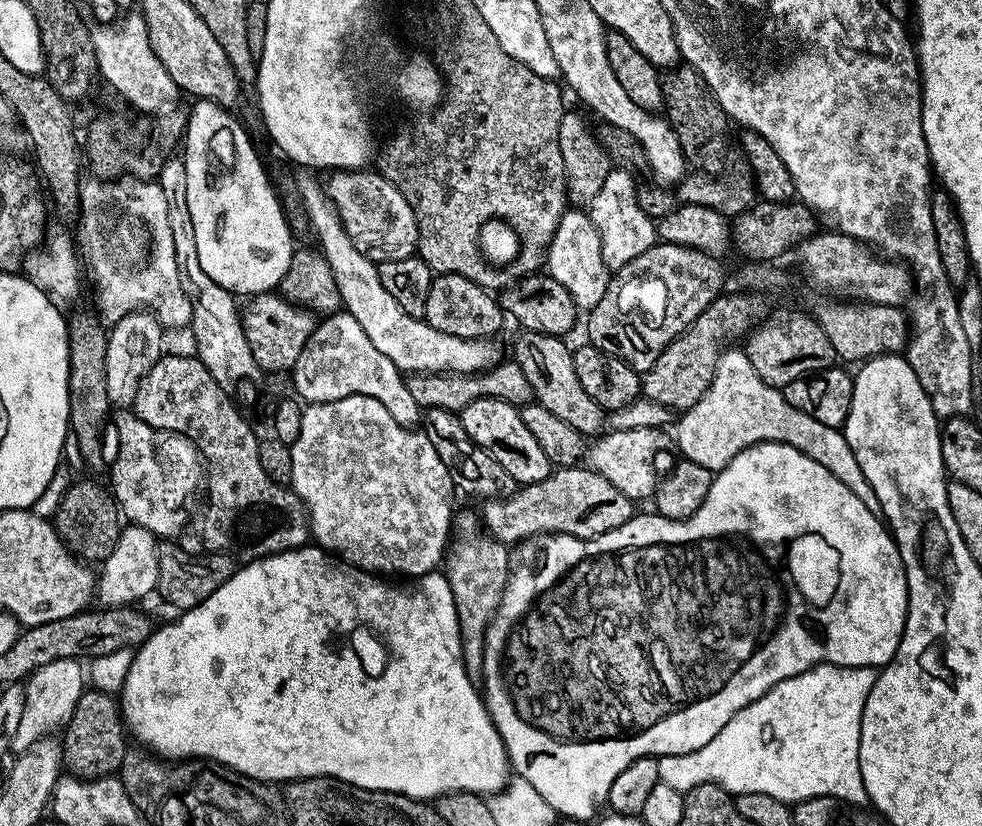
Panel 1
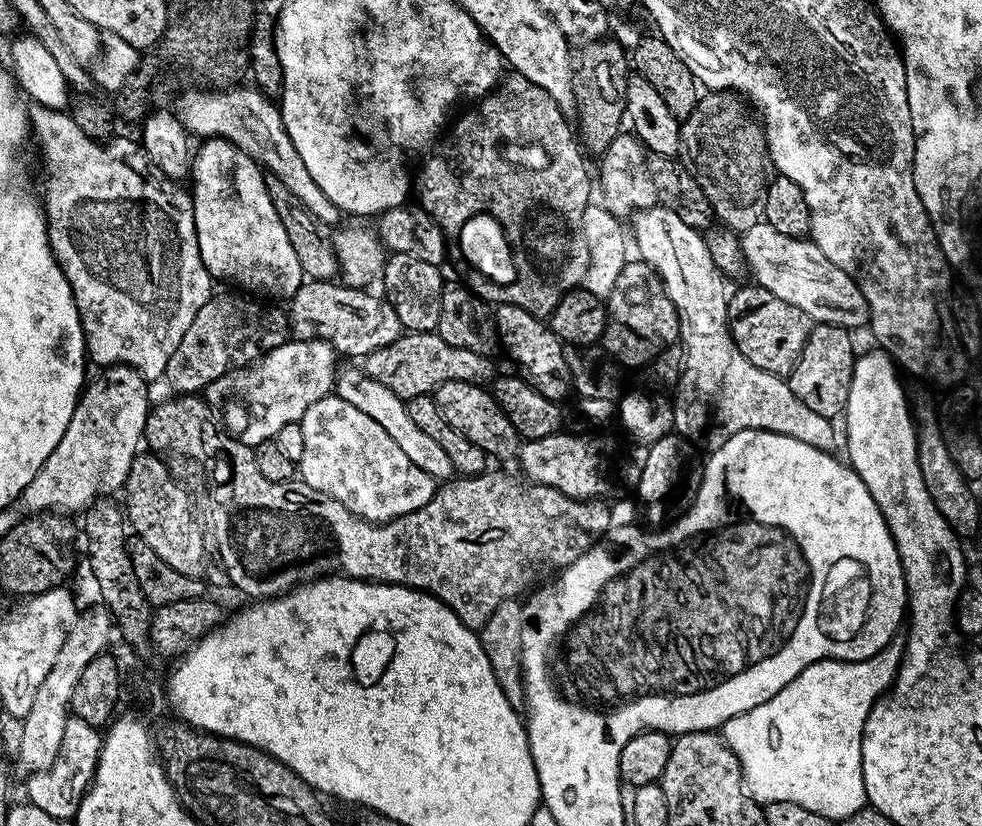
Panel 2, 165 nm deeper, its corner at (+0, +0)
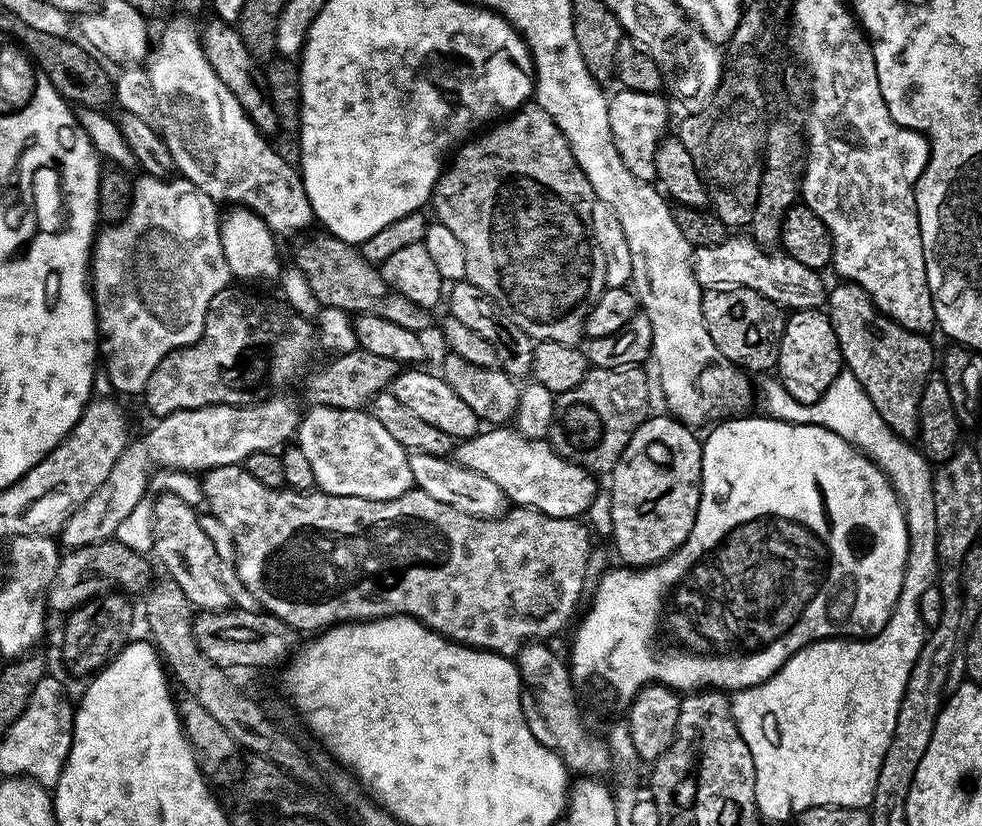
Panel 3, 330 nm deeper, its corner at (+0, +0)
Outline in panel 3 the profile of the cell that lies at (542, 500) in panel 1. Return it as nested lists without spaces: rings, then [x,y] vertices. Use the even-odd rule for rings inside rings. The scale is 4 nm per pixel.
[[[230,464],[221,468],[209,468],[203,473],[204,501],[207,511],[214,518],[226,525],[230,530],[236,547],[237,574],[247,589],[252,591],[260,603],[261,609],[272,616],[282,618],[297,633],[319,634],[333,624],[347,624],[354,620],[377,620],[383,616],[412,616],[421,620],[433,632],[454,640],[458,644],[466,644],[469,648],[482,648],[485,652],[497,652],[500,656],[515,657],[516,653],[529,642],[544,642],[555,632],[560,632],[568,623],[573,623],[577,615],[576,603],[584,592],[584,580],[589,579],[588,558],[594,550],[592,536],[588,528],[579,519],[554,518],[542,514],[533,508],[513,507],[504,515],[494,520],[480,520],[477,516],[466,514],[462,510],[454,510],[454,506],[446,506],[446,502],[438,502],[438,498],[430,498],[420,488],[398,498],[389,500],[367,500],[353,496],[330,496],[327,492],[313,490],[307,494],[293,492],[291,488],[271,488],[262,486],[239,464]],[[220,476],[216,484],[209,484],[214,477]],[[513,511],[513,512],[512,512]],[[576,612],[576,613],[575,613]],[[572,615],[573,620],[572,620]],[[572,620],[572,621],[571,621]]]

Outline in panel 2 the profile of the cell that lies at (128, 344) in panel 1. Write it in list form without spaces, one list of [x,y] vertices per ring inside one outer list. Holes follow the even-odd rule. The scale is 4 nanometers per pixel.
[[[114,364],[105,367],[97,373],[95,379],[89,381],[81,393],[74,414],[71,415],[70,425],[58,442],[58,446],[50,452],[50,457],[31,479],[30,485],[23,491],[20,502],[30,510],[54,512],[66,510],[81,513],[94,504],[97,498],[113,495],[118,488],[123,489],[127,483],[130,466],[136,459],[139,446],[143,441],[145,422],[150,411],[148,404],[148,382],[140,372],[128,364]]]

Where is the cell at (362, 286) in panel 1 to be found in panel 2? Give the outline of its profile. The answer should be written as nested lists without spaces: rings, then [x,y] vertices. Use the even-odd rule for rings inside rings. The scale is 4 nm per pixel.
[[[233,86],[224,91],[202,90],[204,92],[192,88],[174,105],[175,116],[193,137],[220,137],[236,144],[252,156],[258,165],[263,166],[267,175],[278,178],[278,182],[282,182],[282,186],[286,186],[290,194],[297,196],[301,206],[311,216],[315,216],[321,225],[335,225],[335,220],[341,219],[342,213],[334,206],[334,202],[330,202],[330,198],[326,198],[326,194],[322,194],[322,190],[318,190],[318,184],[314,182],[314,178],[310,178],[310,172],[303,165],[302,158],[298,158],[294,142],[290,142],[290,134],[286,134],[279,107],[259,88],[244,87]]]

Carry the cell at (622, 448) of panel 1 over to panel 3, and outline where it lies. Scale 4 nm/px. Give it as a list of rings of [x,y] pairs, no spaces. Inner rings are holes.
[[[492,426],[487,430],[459,441],[454,459],[457,464],[490,478],[513,505],[570,520],[583,517],[583,512],[595,502],[597,477],[573,460],[562,458],[547,439],[528,439],[512,426]]]

